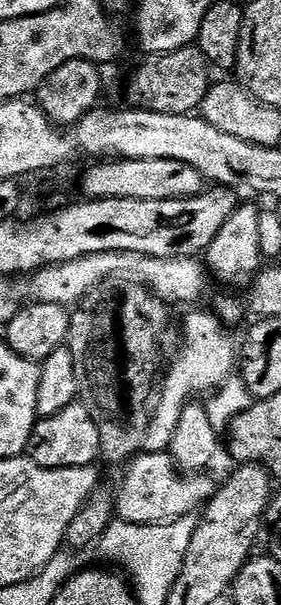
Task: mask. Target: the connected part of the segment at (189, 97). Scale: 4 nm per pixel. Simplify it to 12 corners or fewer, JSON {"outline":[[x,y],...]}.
{"outline":[[194,45],[151,55],[130,77],[130,108],[193,115],[211,86]]}

